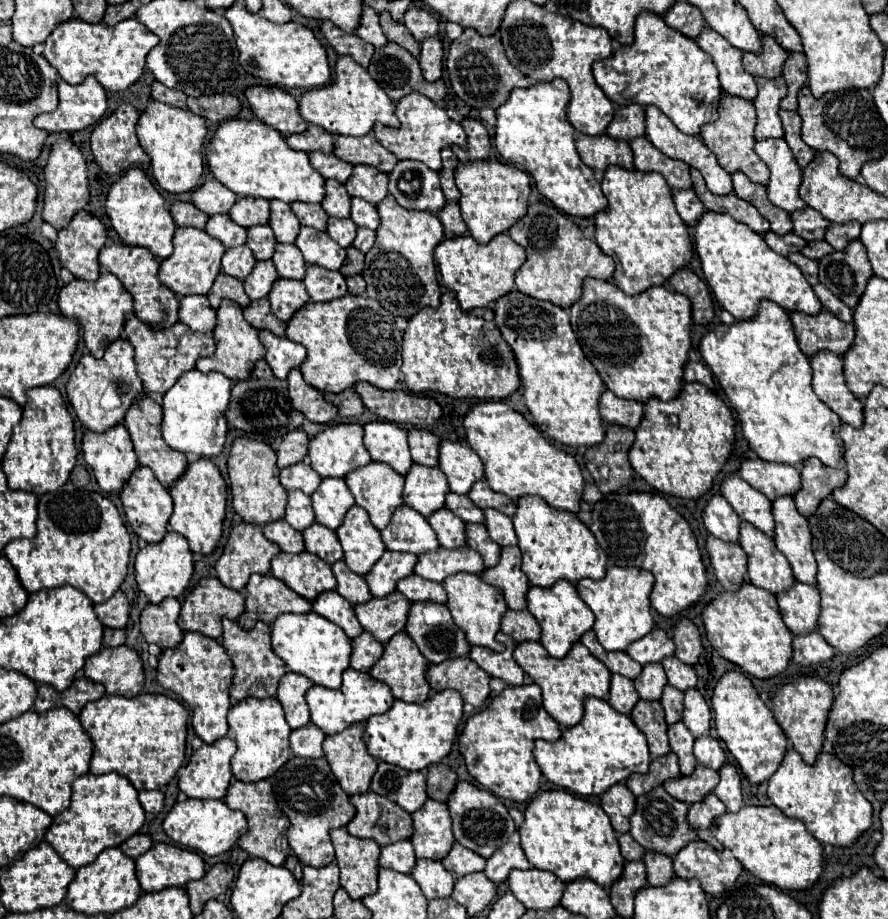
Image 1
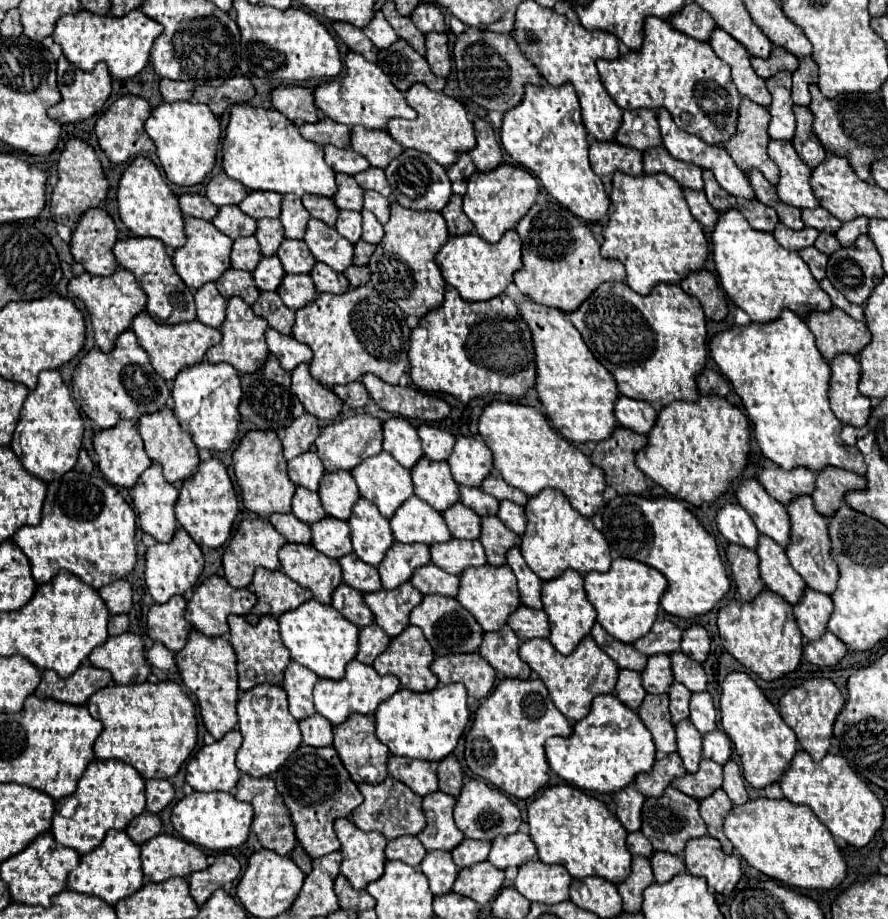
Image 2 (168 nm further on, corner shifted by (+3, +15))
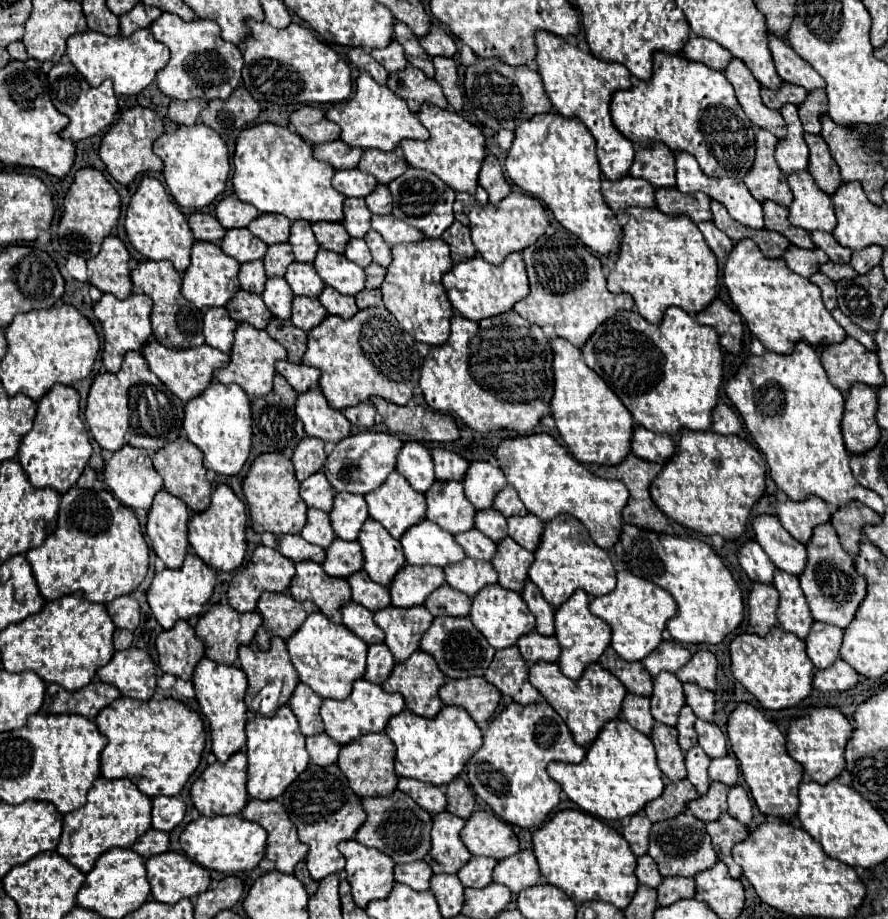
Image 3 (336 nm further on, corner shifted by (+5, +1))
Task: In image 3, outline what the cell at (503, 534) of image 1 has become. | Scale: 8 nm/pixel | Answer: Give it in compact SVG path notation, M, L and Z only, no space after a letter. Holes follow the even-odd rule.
M531 513L519 517L513 515L507 519L509 525L509 537L513 541L517 541L521 547L525 547L527 551L533 551L539 543L539 535L543 531L543 521Z

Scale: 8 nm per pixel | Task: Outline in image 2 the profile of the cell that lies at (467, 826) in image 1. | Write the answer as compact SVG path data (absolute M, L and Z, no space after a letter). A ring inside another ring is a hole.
M467 779L463 785L463 791L457 799L457 805L455 805L455 823L469 839L493 841L497 835L515 833L521 823L521 813L507 799L507 795L501 793L499 789L491 789L483 781L477 781L477 779Z

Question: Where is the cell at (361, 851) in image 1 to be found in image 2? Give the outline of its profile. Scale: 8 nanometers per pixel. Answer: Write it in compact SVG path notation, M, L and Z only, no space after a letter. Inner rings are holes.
M337 819L335 833L341 841L341 873L349 879L353 889L365 889L371 881L383 875L387 839L381 833L365 833L353 825L351 819Z

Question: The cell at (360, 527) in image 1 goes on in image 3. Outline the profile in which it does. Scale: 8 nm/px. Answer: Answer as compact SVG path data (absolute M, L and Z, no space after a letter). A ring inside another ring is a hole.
M367 519L359 533L359 545L363 549L363 569L379 585L389 585L395 573L405 565L401 543L393 539L383 525L375 519Z

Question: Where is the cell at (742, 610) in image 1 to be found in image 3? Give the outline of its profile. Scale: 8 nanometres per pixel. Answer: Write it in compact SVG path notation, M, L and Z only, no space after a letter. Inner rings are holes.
M775 625L765 637L741 633L735 635L729 643L729 655L731 655L731 671L735 679L755 695L755 699L765 709L785 709L797 705L801 699L805 699L811 691L811 681L815 667L811 659L807 659L805 643L795 637L795 633L783 631L783 627Z

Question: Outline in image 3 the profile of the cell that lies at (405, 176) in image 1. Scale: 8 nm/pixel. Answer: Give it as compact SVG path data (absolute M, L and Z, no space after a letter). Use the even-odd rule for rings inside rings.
M407 167L407 171L393 179L389 183L391 195L393 195L393 215L401 221L405 221L407 225L419 229L425 237L441 237L443 231L455 221L453 217L453 201L455 201L455 191L451 187L447 187L437 175L427 173L423 169L413 169Z

